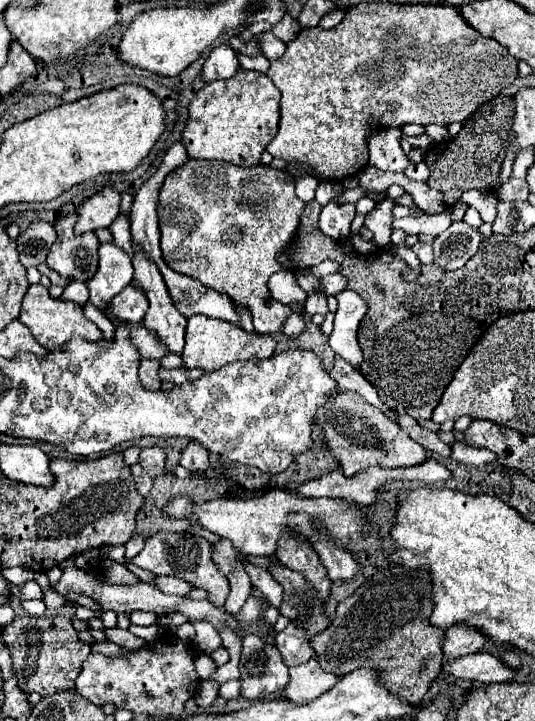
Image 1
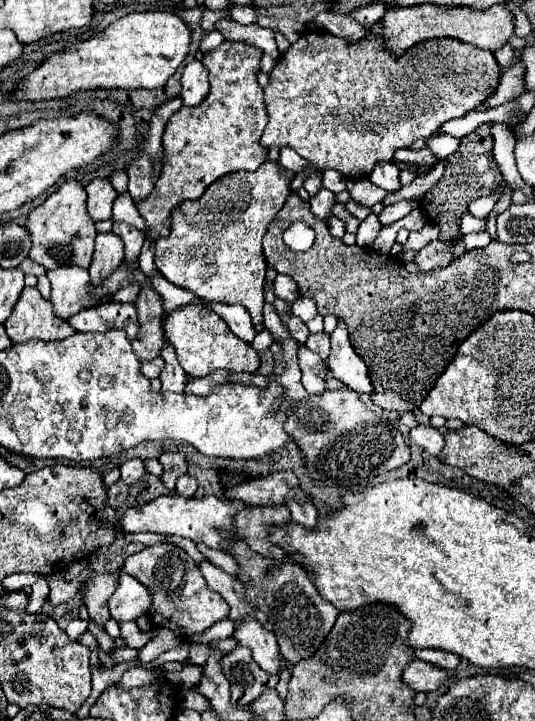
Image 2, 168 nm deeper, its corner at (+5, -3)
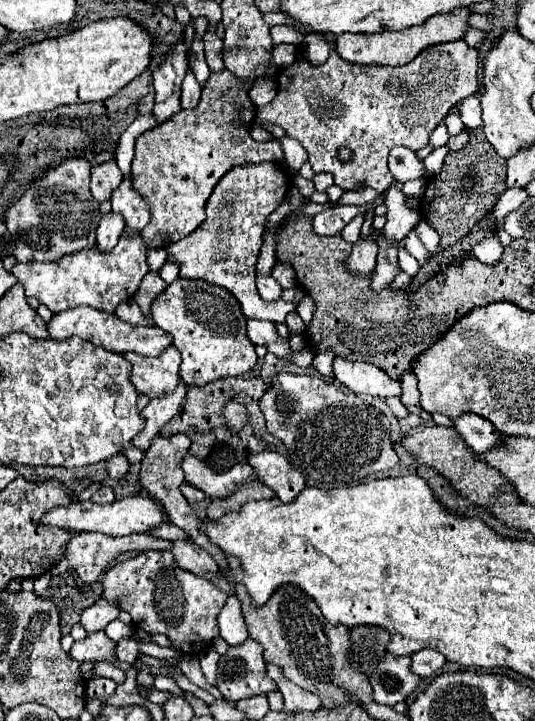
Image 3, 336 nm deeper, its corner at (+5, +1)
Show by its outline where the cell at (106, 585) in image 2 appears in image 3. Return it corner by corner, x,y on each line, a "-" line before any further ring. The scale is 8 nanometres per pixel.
104,631
98,635
88,635
84,641
76,641
70,649
70,657
74,661
116,661
114,641
106,637

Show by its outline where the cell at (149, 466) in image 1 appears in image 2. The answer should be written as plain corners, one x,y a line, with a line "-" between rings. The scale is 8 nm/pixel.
130,459
120,465
120,471
122,471
122,479
126,479
128,485
134,485
138,479
146,475
146,465
142,459

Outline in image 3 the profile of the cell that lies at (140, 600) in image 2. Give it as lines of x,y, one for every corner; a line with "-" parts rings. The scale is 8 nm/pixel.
98,599
92,607
84,609
80,615
80,627
86,633
96,633
102,631
110,621
114,621
118,617
118,605
114,603
106,603
106,599

